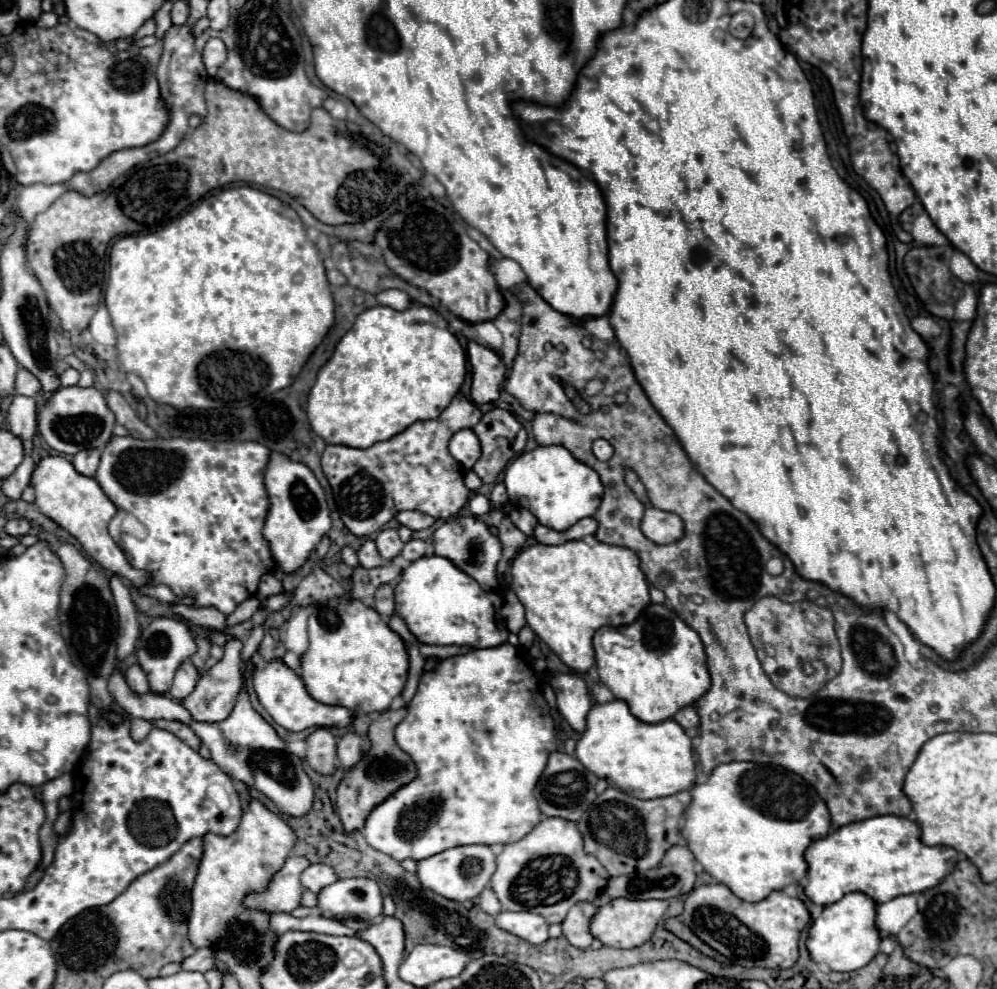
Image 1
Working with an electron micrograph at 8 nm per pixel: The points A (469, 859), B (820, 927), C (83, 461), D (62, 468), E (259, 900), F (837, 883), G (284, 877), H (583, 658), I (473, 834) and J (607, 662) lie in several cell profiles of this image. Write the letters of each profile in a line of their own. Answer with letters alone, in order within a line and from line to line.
A
B
C
D
E G
F
H
I
J

